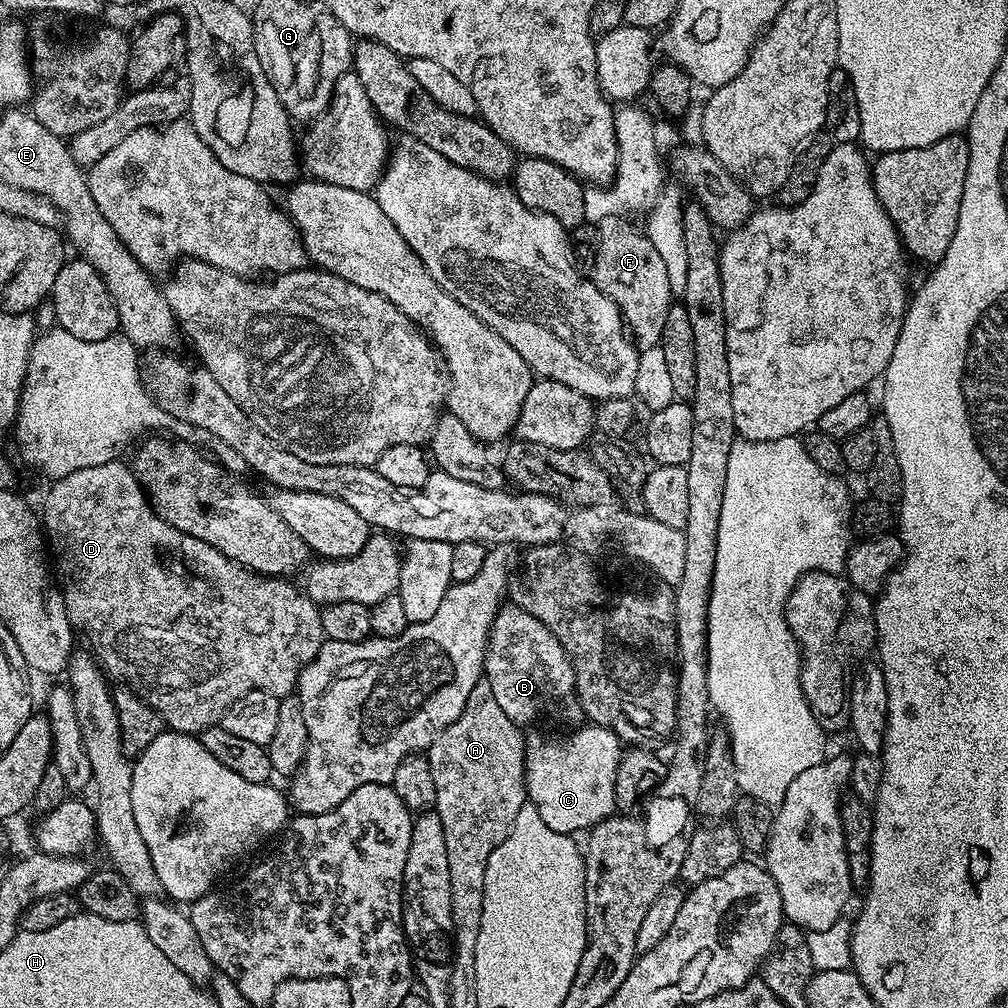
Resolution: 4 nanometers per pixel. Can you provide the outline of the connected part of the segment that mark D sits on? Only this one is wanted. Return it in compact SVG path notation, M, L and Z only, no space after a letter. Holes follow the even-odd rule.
M115 459L102 466L86 466L86 470L74 470L74 474L66 474L60 480L52 480L52 489L44 496L44 512L42 511L42 528L46 533L51 555L52 552L56 555L54 568L58 573L58 584L62 589L66 614L77 633L85 632L88 635L87 647L104 675L117 685L131 688L164 719L165 725L171 731L189 734L199 734L207 728L219 725L226 710L230 710L230 706L234 706L238 698L251 692L265 692L281 698L293 695L296 692L296 683L300 681L300 671L316 657L326 639L322 630L321 609L304 595L299 587L291 588L288 585L291 583L277 582L267 576L250 572L240 564L227 560L221 552L214 550L214 546L182 534L177 528L167 524L149 504L147 496L144 495L144 487L136 480L131 467L127 463L120 463L119 459ZM167 552L173 552L198 579L204 580L204 584L191 584L186 577L175 576L160 557Z

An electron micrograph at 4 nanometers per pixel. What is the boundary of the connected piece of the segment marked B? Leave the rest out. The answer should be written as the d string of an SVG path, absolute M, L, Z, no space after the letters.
M504 606L497 612L484 653L484 676L506 718L518 726L547 716L572 724L570 726L579 725L585 719L580 699L576 697L576 679L566 650L549 628L526 610Z

